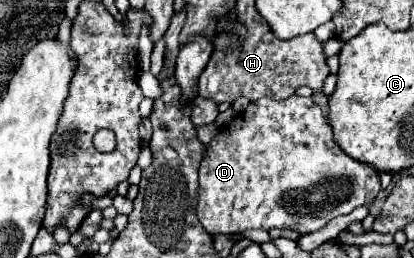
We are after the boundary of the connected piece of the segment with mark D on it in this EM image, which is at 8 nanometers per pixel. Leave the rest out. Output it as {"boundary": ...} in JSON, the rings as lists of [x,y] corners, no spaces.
{"boundary":[[[292,95],[284,101],[274,101],[274,99],[268,99],[268,97],[262,97],[254,103],[250,103],[246,107],[244,113],[238,113],[228,125],[226,129],[222,129],[206,147],[206,157],[200,165],[200,197],[198,197],[198,207],[196,207],[196,215],[202,223],[202,227],[214,235],[214,233],[240,233],[240,231],[246,231],[246,229],[274,229],[274,227],[280,227],[280,229],[292,229],[292,231],[298,231],[298,233],[312,233],[312,231],[318,231],[322,229],[330,219],[338,217],[346,205],[350,205],[354,199],[354,207],[356,205],[370,205],[370,201],[378,195],[380,191],[380,179],[378,179],[378,171],[372,169],[370,165],[366,163],[360,163],[360,161],[352,161],[352,157],[348,157],[332,139],[332,129],[328,127],[324,115],[322,115],[322,109],[318,103],[314,103],[312,97],[298,97],[298,95]]]}

